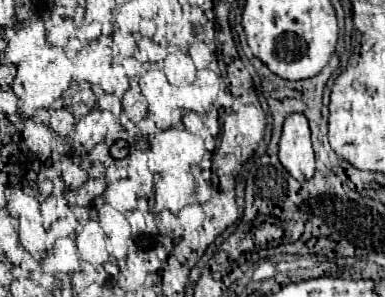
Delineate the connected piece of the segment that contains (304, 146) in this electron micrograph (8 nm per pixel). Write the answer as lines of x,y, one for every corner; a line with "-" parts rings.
289,114
285,118
279,140
279,160
295,180
309,180
313,176
315,158
309,142
309,124
303,114

